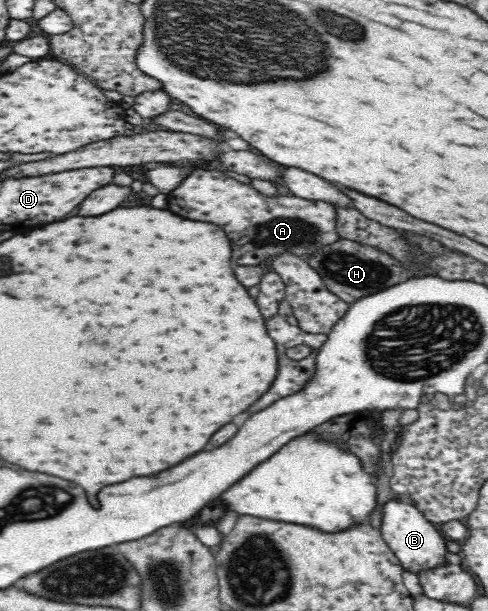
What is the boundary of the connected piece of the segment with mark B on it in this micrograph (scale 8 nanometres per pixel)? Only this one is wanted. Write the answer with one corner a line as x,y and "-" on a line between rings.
392,499
382,509
381,534
386,545
395,553
403,569
418,575
422,571
436,569
436,566
446,565
446,542
434,524
428,521
421,511
411,503

